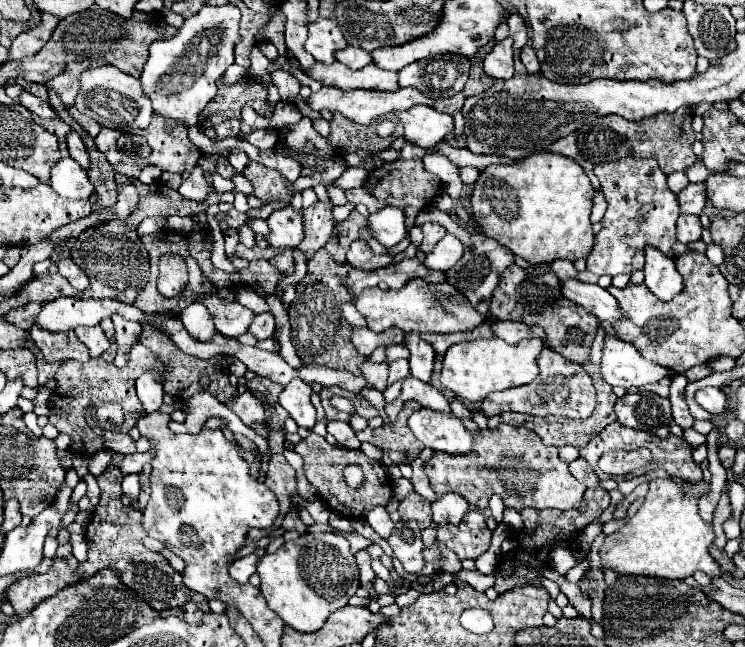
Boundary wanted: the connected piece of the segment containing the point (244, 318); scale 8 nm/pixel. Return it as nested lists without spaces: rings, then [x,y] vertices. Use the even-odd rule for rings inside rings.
[[[211,296],[211,298],[205,298],[203,304],[211,312],[217,332],[221,332],[223,336],[237,338],[241,334],[245,334],[249,324],[253,322],[253,312],[249,308],[241,306],[237,302],[237,298],[233,302],[229,302],[225,298]]]

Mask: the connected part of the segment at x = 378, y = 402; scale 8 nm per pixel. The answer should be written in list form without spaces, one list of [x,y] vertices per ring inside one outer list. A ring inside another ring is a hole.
[[[367,390],[367,392],[363,392],[363,398],[367,398],[375,408],[379,408],[379,414],[381,414],[383,422],[387,424],[389,420],[387,420],[387,414],[383,412],[383,408],[385,408],[385,398],[383,398],[383,394],[377,392],[377,390]]]

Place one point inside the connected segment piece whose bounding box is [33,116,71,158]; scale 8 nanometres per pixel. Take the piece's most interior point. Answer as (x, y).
(56, 126)

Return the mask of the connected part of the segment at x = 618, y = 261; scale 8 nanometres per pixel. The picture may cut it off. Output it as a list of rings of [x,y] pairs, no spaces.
[[[623,158],[617,162],[603,162],[595,166],[595,176],[601,184],[601,190],[607,198],[607,212],[603,216],[603,230],[595,236],[595,246],[587,256],[587,270],[597,276],[617,276],[617,274],[633,274],[635,270],[643,270],[643,248],[647,244],[659,248],[661,252],[671,256],[671,246],[677,242],[675,238],[675,222],[679,216],[679,204],[675,194],[667,188],[667,176],[661,172],[657,160],[653,158]]]

